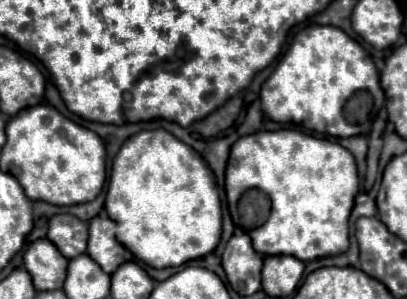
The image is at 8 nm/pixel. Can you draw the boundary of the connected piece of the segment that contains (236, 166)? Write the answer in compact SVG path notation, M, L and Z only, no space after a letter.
M299 130L247 134L231 146L225 170L225 192L235 226L251 236L253 248L259 254L291 254L305 262L335 256L349 248L349 214L359 192L359 176L353 154L337 142Z

